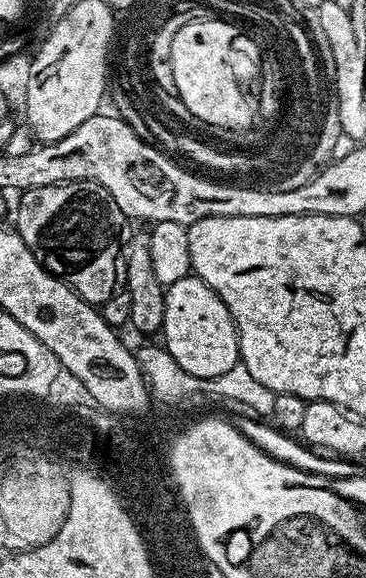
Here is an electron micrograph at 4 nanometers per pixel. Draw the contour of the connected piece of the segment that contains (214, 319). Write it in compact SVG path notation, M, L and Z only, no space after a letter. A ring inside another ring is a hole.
M189 276L165 286L164 319L160 330L164 348L188 375L219 377L239 364L238 328L228 307L199 277Z

